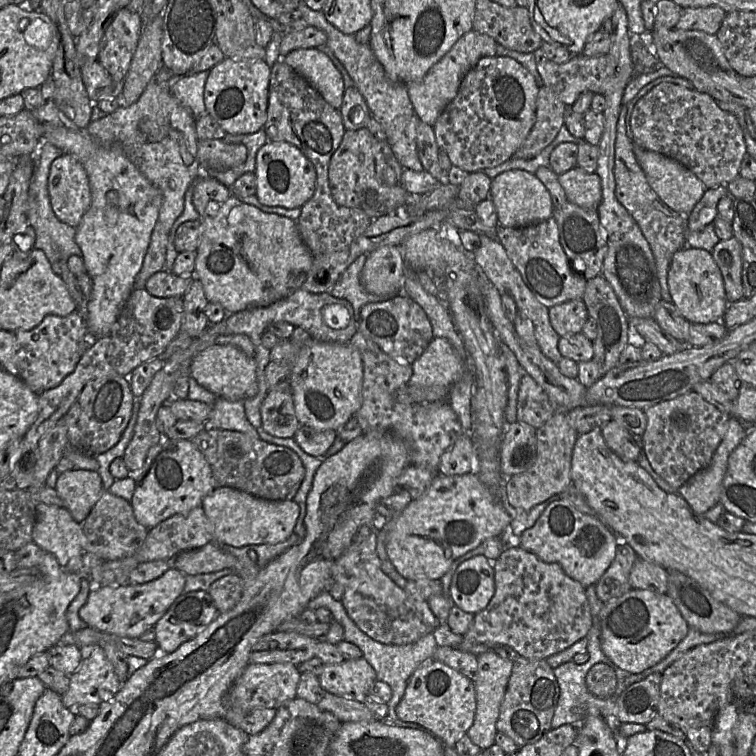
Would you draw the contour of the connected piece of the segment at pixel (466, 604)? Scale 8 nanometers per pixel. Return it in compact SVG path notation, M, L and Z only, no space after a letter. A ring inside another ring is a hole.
M483 555L463 561L452 576L449 593L454 605L467 613L485 609L495 593L492 562Z

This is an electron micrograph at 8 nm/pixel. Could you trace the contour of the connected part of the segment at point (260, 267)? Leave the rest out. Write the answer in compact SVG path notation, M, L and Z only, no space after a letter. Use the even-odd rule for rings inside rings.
M232 195L201 218L201 236L192 276L197 275L200 279L209 302L221 304L228 313L236 313L250 307L267 307L287 297L289 275L292 272L307 272L312 263L313 256L301 238L296 221L263 212Z

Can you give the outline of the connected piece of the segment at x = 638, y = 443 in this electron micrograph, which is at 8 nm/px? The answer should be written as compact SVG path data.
M615 420L605 423L601 433L609 449L623 460L637 461L643 451L642 436L632 435Z

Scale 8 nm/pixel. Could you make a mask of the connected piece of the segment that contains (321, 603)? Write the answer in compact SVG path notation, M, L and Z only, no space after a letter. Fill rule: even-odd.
M328 590L322 591L307 604L307 608L313 611L319 607L325 607L331 611L334 621L337 621L343 626L343 640L356 645L361 650L362 657L365 658L376 671L377 679L386 682L391 687L392 698L387 703L388 717L386 721L401 727L425 730L419 724L404 722L399 719L396 713L396 708L405 694L407 683L414 671L422 664L433 659L433 654L438 647L433 634L427 634L419 640L407 645L384 644L372 639L366 633L364 633L348 615L342 602L333 598Z

